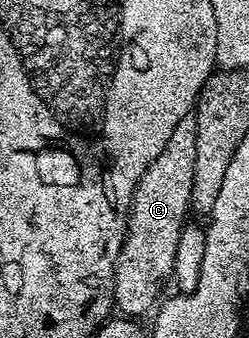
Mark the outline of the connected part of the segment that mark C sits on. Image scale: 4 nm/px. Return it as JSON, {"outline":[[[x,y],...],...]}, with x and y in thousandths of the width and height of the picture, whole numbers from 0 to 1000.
{"outline":[[[743,340],[723,370],[691,382],[691,405],[659,417],[659,441],[643,441],[627,476],[578,500],[538,562],[498,725],[458,787],[454,837],[462,911],[510,941],[554,944],[610,920],[651,831],[695,811],[711,716],[767,633],[759,586],[787,479],[787,376],[783,343]]]}

